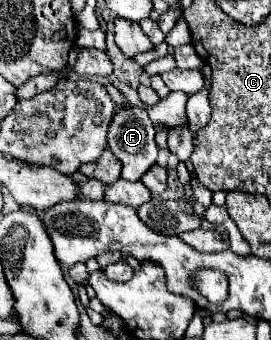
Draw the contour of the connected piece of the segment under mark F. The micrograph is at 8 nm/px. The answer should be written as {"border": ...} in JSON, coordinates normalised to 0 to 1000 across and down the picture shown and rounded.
{"border":[[[435,315],[399,391],[406,391],[399,397],[399,438],[458,485],[450,526],[465,526],[465,532],[509,532],[576,479],[576,468],[583,468],[583,432],[568,421],[568,368],[546,350],[539,326],[524,326],[509,315],[480,315],[480,321]]]}

